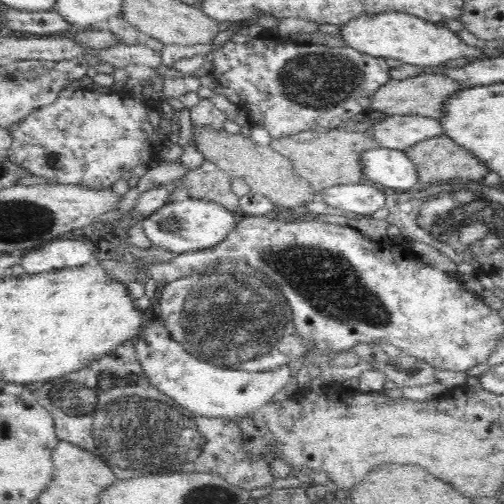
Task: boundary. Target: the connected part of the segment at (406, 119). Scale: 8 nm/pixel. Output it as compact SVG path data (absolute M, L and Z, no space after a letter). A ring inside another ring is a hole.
M389 115L383 116L381 122L370 131L378 140L381 140L381 146L405 151L407 148L421 143L423 140L433 139L445 134L444 125L441 119L431 116L418 115Z

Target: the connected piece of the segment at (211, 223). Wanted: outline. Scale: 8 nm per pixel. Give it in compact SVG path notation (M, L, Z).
M196 197L189 198L156 210L140 222L146 237L156 248L180 255L211 249L220 245L231 234L238 218L214 202L206 202Z

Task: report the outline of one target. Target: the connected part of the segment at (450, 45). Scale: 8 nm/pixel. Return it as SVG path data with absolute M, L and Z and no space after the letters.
M391 12L351 20L341 33L348 46L375 57L394 58L416 66L440 66L450 60L476 60L483 47L469 46L456 31L423 18Z

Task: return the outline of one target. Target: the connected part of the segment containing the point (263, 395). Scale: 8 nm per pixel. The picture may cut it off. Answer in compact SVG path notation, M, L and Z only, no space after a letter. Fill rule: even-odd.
M158 319L144 322L135 338L136 350L151 383L173 398L180 406L209 419L240 422L253 417L271 403L273 396L291 380L294 367L286 366L266 372L246 372L217 367L193 357Z

